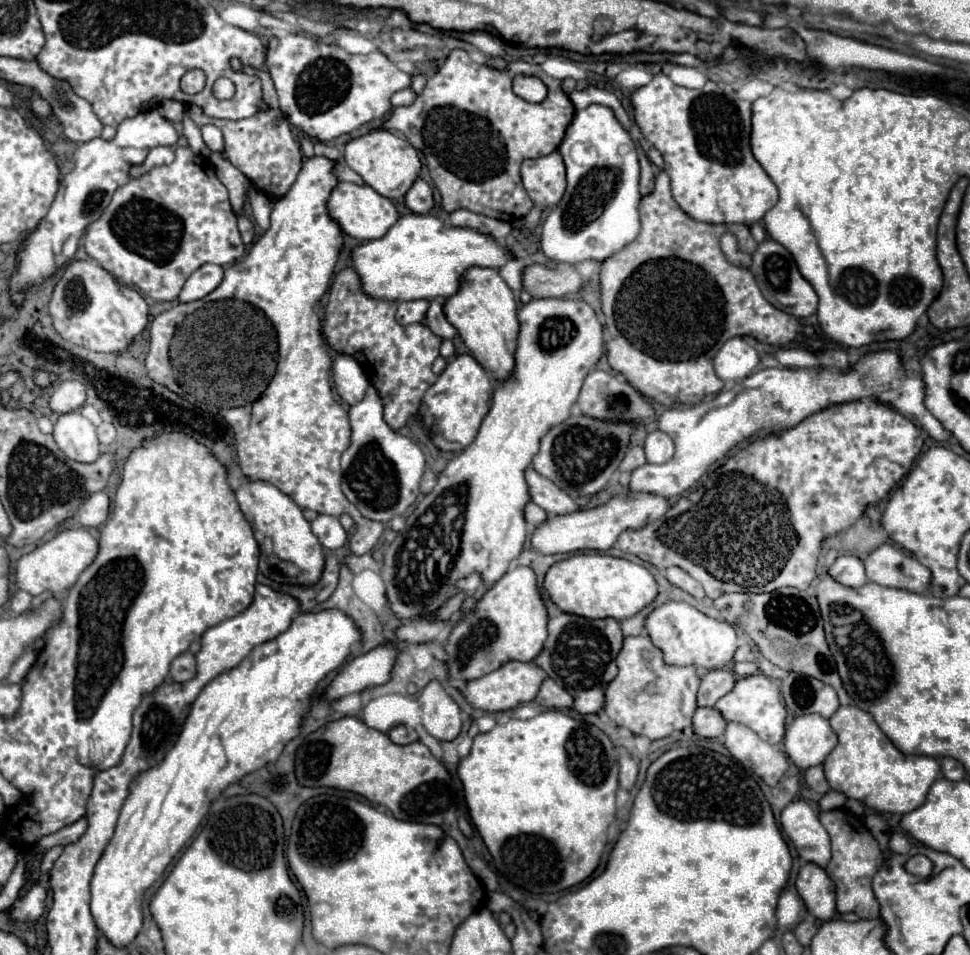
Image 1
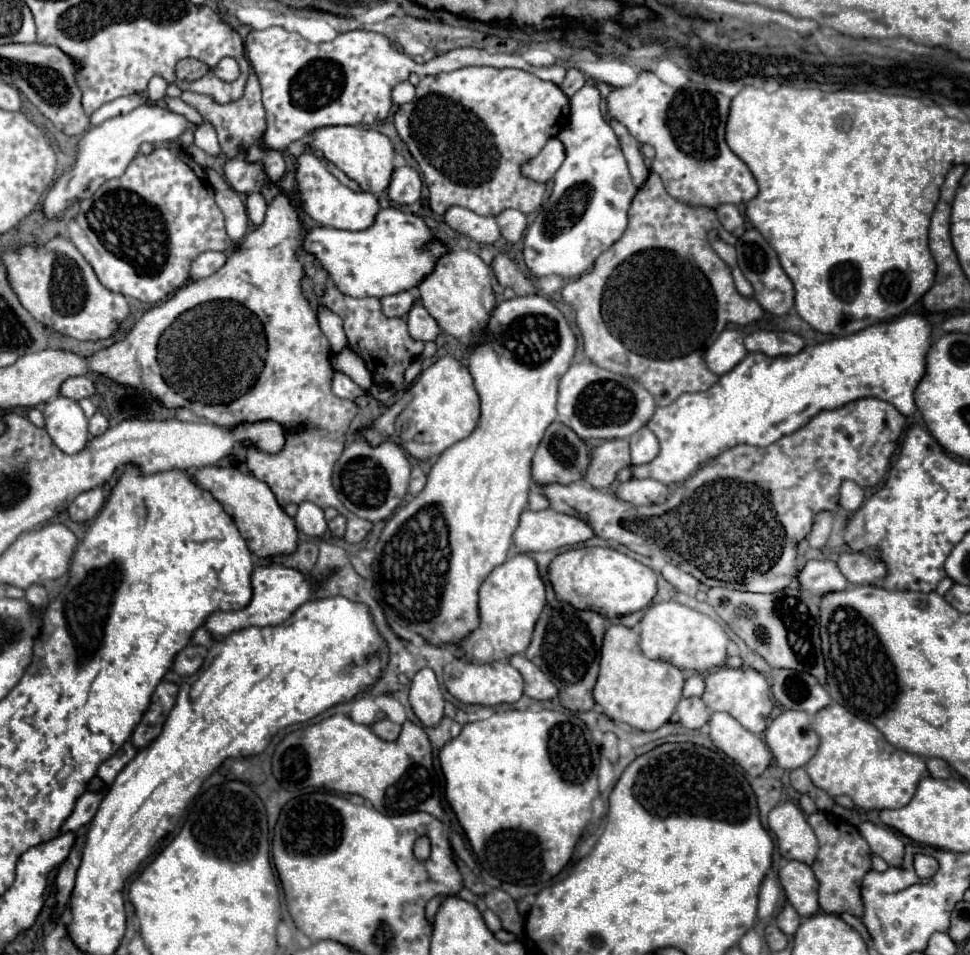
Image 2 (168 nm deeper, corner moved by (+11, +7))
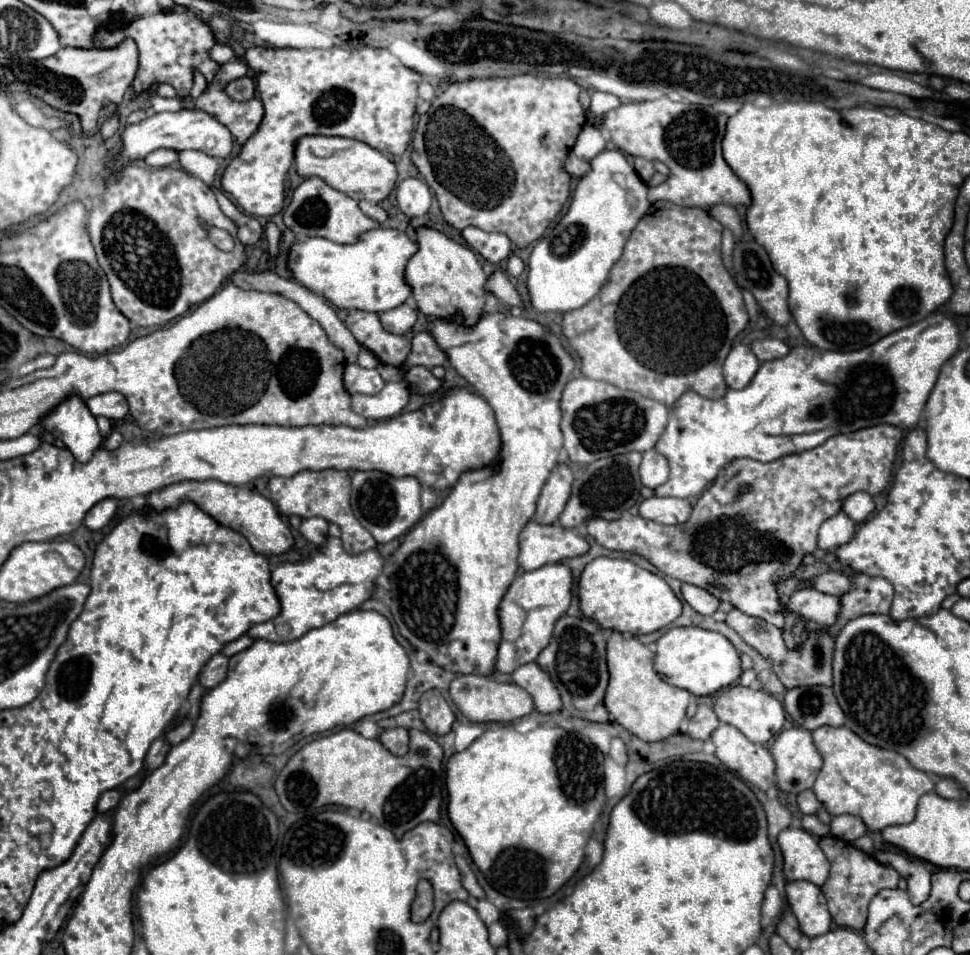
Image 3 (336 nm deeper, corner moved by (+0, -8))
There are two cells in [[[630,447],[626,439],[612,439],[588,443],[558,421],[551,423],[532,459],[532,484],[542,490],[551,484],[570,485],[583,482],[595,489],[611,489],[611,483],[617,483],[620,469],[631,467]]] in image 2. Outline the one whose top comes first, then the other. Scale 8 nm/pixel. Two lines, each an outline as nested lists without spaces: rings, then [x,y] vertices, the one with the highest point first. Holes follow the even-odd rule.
[[[558,421],[551,423],[532,459],[533,487],[542,490],[544,486],[551,484],[570,485],[570,483],[583,482],[587,466],[591,461],[592,450],[593,443],[577,437],[567,425]]]
[[[612,439],[597,441],[593,444],[593,450],[591,451],[591,461],[587,466],[587,472],[585,472],[583,483],[593,487],[595,489],[611,489],[609,485],[611,483],[617,483],[616,477],[620,469],[631,467],[630,459],[630,447],[628,440],[626,439]]]

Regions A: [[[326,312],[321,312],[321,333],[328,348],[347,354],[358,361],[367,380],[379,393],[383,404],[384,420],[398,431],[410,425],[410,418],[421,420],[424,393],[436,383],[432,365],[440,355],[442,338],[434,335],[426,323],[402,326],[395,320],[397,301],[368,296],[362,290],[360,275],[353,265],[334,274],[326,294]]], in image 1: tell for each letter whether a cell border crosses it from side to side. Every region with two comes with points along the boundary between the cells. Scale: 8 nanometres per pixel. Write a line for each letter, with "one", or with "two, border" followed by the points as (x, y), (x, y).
A: one

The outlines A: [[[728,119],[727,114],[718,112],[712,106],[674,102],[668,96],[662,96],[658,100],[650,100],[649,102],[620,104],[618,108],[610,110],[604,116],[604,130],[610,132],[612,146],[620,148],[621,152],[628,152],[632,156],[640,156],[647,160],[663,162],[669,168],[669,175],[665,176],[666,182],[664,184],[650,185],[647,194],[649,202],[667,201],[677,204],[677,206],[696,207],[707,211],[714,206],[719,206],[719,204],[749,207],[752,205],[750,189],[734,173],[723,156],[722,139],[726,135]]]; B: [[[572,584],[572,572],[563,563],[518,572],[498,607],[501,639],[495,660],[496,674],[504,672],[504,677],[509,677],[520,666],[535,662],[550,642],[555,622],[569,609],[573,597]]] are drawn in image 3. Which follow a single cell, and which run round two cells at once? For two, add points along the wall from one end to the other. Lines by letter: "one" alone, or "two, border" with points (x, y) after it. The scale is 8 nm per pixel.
A: one
B: one

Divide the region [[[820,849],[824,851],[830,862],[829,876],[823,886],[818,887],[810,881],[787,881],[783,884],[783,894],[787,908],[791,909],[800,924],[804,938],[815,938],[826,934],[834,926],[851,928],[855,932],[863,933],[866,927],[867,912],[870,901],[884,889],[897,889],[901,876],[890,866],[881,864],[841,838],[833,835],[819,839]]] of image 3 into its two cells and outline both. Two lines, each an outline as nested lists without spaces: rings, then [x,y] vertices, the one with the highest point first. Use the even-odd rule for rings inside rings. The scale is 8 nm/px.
[[[829,835],[820,838],[819,845],[830,862],[829,876],[821,889],[826,897],[833,925],[863,933],[870,901],[881,890],[897,889],[901,876],[894,868],[875,860],[873,855],[866,854],[851,842],[846,842],[836,836]]]
[[[806,880],[787,881],[783,887],[786,906],[798,919],[804,938],[812,939],[834,928],[821,887]]]

